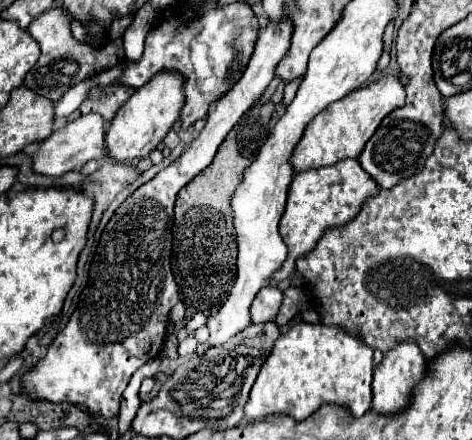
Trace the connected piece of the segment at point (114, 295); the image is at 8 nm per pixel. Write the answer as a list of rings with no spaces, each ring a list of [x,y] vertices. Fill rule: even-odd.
[[[292,19],[268,23],[260,35],[252,59],[240,81],[216,99],[208,111],[204,131],[192,145],[154,179],[140,185],[112,215],[98,241],[88,271],[88,283],[68,325],[54,337],[44,359],[22,375],[22,393],[32,401],[68,401],[112,419],[118,417],[122,393],[136,369],[158,357],[170,309],[180,301],[176,279],[170,267],[172,255],[172,213],[178,191],[206,169],[228,131],[264,93],[274,69],[288,51]]]

